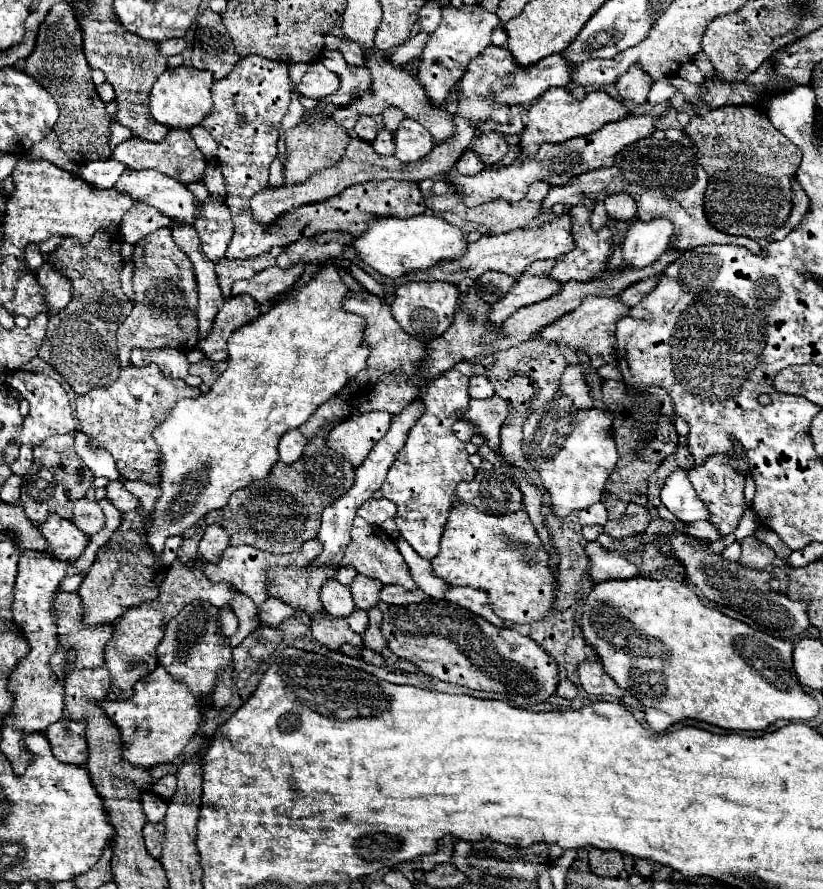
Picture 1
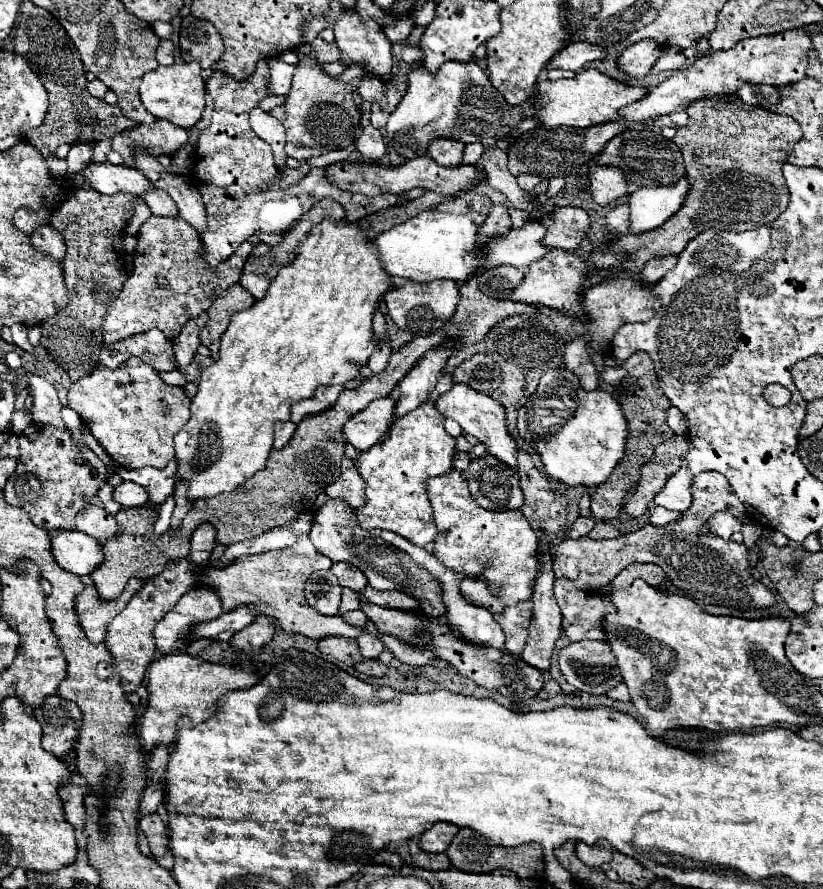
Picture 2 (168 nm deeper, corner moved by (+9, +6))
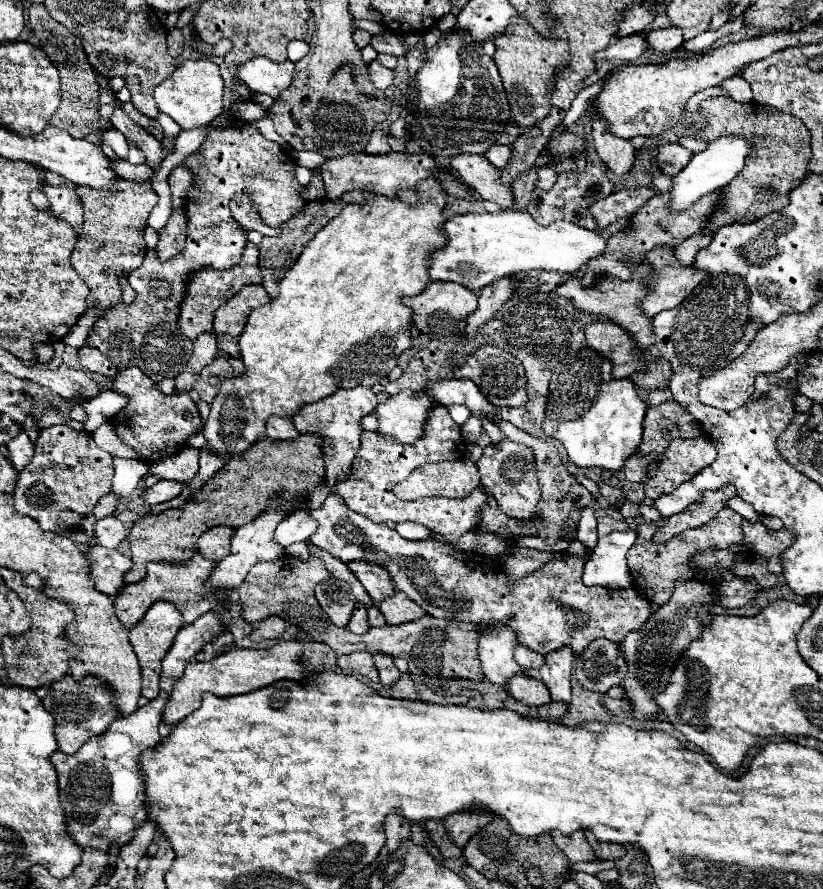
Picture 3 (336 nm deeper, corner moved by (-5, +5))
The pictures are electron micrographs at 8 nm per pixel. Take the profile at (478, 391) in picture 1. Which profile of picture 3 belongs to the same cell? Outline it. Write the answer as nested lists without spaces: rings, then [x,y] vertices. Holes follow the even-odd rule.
[[[482,345],[474,353],[470,353],[466,357],[466,361],[454,369],[454,377],[474,381],[476,387],[480,389],[480,393],[494,407],[524,407],[528,401],[528,397],[526,397],[528,395],[526,393],[528,379],[526,379],[526,371],[522,367],[522,361],[518,357],[502,351],[496,345]]]

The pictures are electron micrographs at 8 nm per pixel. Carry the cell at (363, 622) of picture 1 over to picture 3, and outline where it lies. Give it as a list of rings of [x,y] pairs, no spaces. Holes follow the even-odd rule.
[[[376,605],[368,607],[368,623],[370,623],[370,627],[384,627],[386,625],[386,619]]]

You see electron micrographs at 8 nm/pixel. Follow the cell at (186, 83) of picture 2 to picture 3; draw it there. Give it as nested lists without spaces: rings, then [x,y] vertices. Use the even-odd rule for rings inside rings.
[[[208,59],[182,61],[176,67],[176,71],[154,89],[154,99],[158,109],[168,117],[172,117],[182,129],[206,127],[214,117],[218,117],[224,107],[222,95],[224,95],[224,83],[220,69]]]

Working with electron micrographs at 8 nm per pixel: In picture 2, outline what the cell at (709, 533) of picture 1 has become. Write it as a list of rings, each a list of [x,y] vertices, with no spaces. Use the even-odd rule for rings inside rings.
[[[654,506],[650,510],[650,522],[652,524],[668,524],[672,520],[678,520],[682,516],[682,512],[672,512],[672,510],[666,510],[662,506]]]

